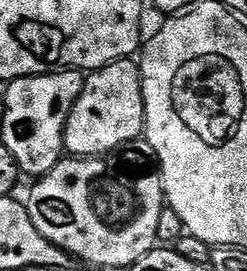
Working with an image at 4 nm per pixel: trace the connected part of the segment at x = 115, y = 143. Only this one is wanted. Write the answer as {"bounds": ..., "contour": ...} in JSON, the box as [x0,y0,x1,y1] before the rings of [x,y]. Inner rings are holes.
{"bounds":[63,60,143,158],"contour":[[[124,60],[102,66],[86,75],[81,96],[69,112],[63,145],[76,158],[98,158],[132,145],[143,129],[143,81],[138,65]]]}

